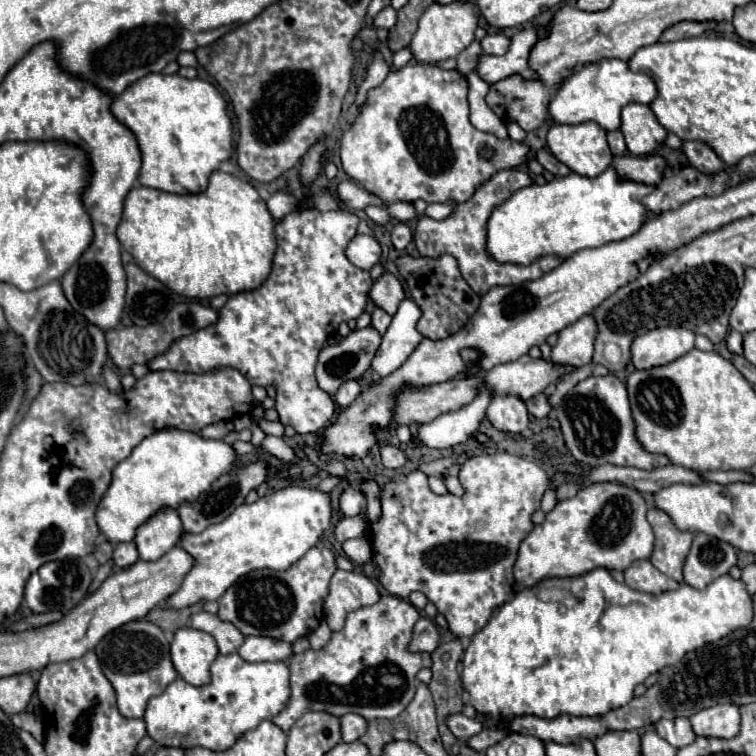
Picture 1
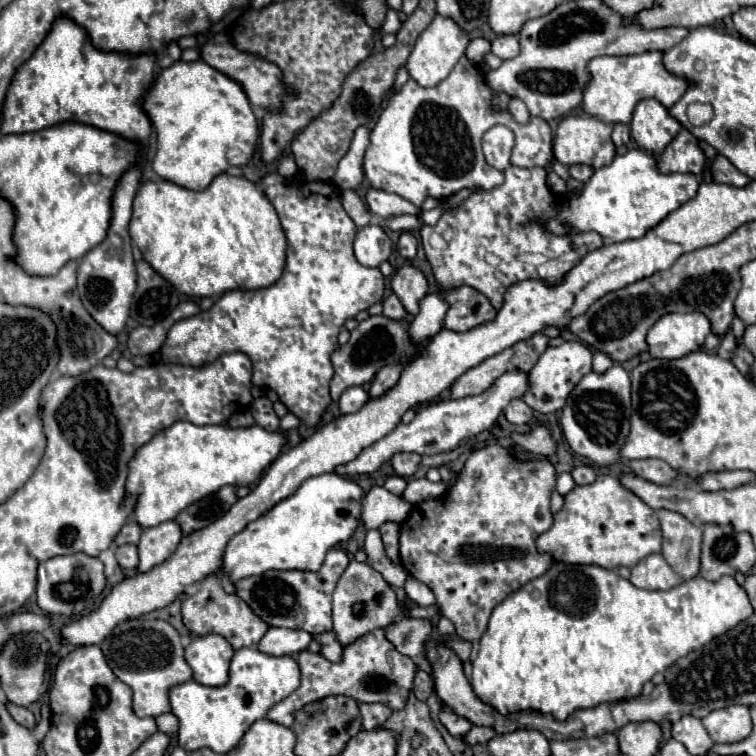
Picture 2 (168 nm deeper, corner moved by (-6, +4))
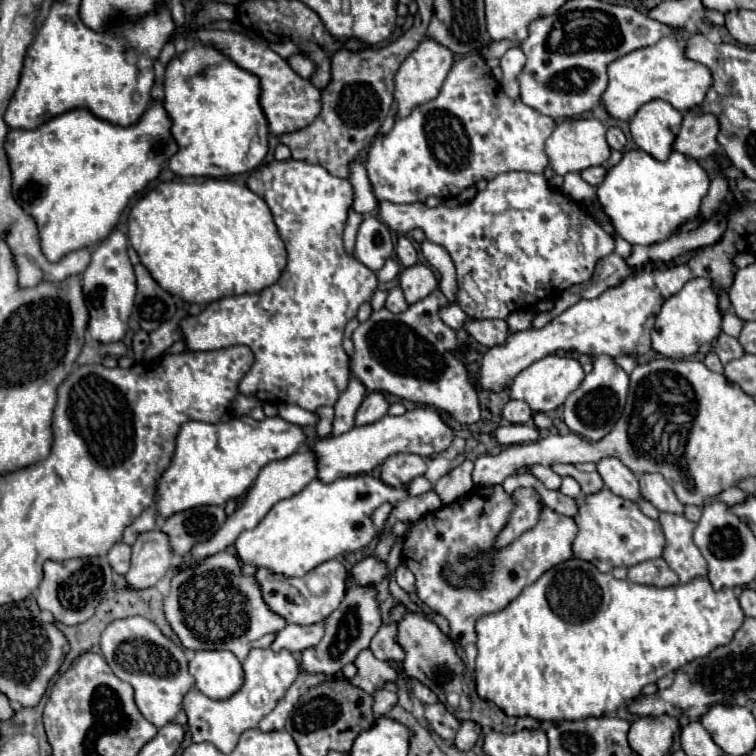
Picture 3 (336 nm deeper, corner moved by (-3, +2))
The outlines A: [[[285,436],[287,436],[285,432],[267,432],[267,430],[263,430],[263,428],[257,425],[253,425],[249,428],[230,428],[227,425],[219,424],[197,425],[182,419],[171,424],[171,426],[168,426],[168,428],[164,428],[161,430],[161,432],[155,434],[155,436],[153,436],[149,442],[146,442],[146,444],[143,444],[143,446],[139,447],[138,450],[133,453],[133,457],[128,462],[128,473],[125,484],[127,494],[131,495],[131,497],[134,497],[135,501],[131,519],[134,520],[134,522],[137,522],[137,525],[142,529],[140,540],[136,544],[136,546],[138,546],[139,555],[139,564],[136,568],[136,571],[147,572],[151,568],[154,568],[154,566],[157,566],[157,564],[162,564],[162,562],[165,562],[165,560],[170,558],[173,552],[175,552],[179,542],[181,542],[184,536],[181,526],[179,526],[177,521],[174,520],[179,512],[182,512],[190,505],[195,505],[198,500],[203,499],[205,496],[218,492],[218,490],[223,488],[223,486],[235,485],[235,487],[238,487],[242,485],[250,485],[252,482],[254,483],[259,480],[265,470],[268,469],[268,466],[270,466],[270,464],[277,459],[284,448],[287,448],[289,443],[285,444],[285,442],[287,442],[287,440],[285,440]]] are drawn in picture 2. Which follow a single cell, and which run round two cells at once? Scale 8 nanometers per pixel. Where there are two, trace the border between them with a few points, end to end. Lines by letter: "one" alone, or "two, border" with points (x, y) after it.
A: two, border (173, 519), (157, 524), (142, 529)

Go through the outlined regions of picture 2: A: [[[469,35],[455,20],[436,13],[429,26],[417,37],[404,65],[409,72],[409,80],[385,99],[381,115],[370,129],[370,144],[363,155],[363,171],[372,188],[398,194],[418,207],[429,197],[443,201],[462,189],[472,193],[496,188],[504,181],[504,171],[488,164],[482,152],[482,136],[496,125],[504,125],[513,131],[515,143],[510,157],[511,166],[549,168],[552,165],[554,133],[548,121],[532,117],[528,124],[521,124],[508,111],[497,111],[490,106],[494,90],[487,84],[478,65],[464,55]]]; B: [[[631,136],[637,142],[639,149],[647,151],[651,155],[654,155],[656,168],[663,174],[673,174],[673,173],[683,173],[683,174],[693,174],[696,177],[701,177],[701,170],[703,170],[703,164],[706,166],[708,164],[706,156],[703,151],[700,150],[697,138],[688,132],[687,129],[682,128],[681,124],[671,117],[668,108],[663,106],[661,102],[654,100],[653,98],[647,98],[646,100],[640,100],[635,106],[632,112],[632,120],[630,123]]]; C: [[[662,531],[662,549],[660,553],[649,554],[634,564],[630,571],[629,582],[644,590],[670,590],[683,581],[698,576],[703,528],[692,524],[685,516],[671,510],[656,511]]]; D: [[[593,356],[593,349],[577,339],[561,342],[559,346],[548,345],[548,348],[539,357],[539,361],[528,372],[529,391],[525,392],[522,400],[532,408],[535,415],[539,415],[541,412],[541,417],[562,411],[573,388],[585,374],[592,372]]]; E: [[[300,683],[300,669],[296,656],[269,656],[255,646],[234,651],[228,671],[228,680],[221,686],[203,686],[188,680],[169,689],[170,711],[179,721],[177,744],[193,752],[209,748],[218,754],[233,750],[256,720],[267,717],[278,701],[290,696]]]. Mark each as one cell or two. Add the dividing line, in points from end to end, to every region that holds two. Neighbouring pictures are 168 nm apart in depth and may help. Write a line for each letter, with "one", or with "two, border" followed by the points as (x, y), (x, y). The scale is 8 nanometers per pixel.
A: two, border (463, 54), (448, 74), (435, 85), (421, 85), (412, 77), (410, 78)
B: two, border (682, 128), (661, 151), (654, 155)
C: two, border (660, 552), (666, 563), (683, 580)
D: one
E: one

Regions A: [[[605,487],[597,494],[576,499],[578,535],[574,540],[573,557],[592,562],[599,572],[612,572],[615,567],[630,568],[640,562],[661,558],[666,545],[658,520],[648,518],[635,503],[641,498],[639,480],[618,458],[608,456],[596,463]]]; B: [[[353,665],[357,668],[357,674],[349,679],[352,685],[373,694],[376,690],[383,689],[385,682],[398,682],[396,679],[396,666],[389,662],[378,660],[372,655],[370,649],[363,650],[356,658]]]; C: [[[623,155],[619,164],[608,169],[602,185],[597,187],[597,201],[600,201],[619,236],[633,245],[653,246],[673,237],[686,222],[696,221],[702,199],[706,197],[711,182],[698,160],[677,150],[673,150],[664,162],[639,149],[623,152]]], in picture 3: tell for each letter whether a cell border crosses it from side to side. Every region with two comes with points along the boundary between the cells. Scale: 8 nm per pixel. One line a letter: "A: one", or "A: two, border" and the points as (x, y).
A: two, border (605, 487), (607, 486), (617, 495), (634, 501)
B: one
C: one

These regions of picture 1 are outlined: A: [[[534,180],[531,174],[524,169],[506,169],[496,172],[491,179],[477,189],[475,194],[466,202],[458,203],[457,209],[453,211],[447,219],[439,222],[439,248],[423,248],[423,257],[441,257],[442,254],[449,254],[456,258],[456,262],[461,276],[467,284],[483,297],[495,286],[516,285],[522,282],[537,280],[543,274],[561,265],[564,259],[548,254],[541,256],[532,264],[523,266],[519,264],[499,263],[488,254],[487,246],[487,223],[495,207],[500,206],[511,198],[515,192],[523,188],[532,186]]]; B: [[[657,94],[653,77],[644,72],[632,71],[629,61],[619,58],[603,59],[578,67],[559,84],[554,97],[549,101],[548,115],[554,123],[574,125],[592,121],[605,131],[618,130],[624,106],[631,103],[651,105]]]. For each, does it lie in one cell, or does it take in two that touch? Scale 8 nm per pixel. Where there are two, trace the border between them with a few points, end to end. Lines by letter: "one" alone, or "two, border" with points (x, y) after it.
A: one
B: one

